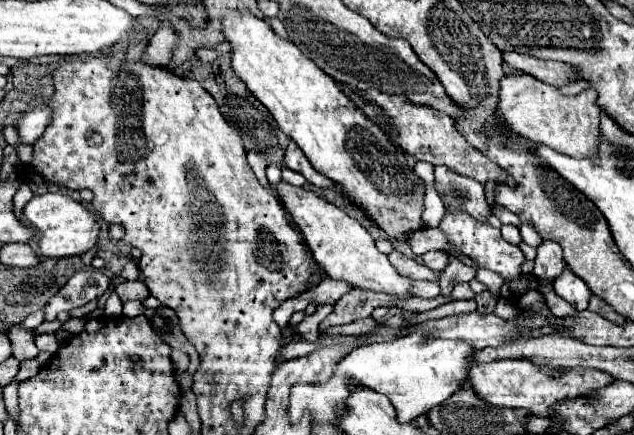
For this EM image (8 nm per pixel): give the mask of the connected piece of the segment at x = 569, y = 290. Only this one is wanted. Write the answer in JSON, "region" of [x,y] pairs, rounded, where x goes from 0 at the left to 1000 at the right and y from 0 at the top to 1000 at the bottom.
{"region":[[[891,616],[879,644],[875,644],[875,671],[897,699],[904,699],[910,713],[923,713],[926,699],[929,699],[929,685],[932,685],[932,667],[929,657],[913,639],[907,634],[897,616]]]}

